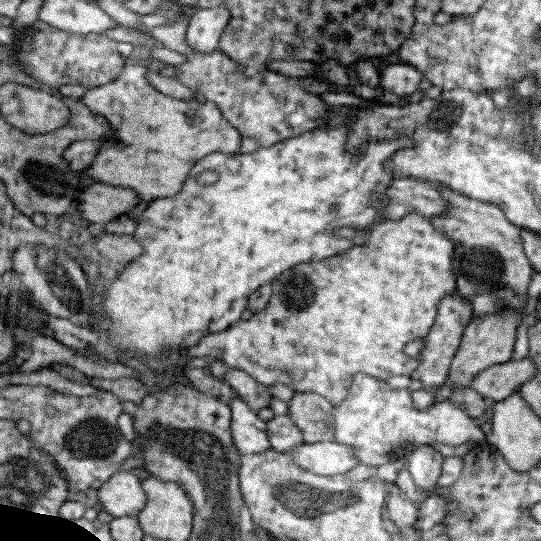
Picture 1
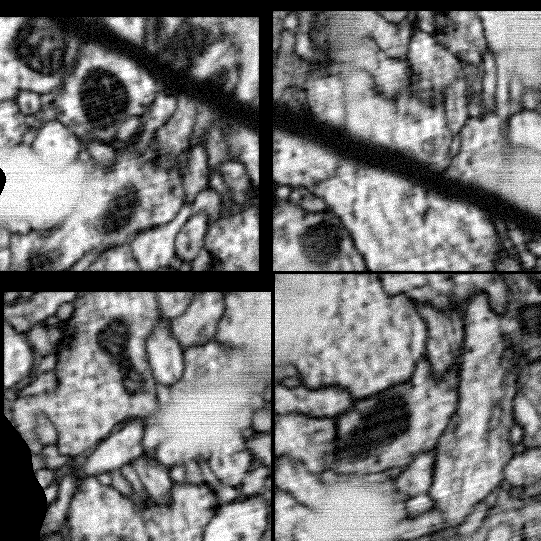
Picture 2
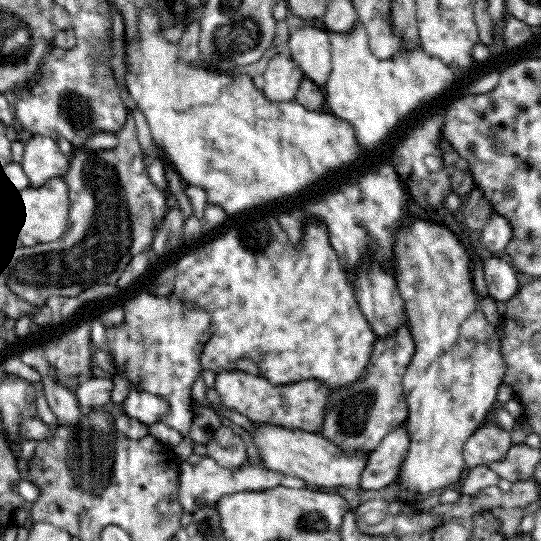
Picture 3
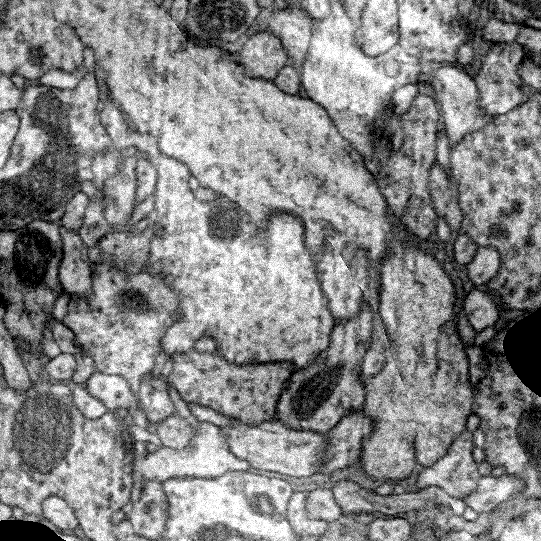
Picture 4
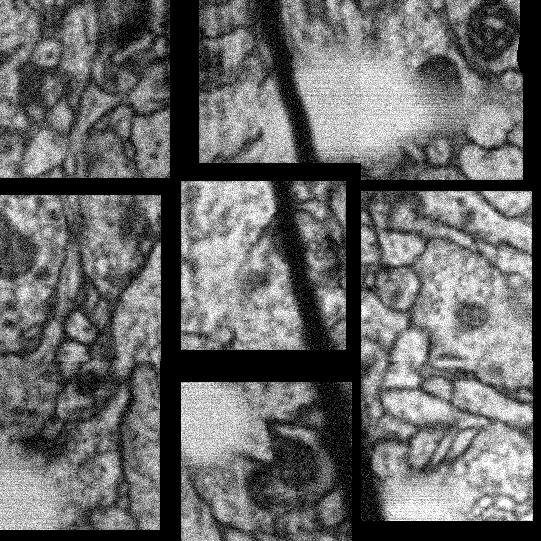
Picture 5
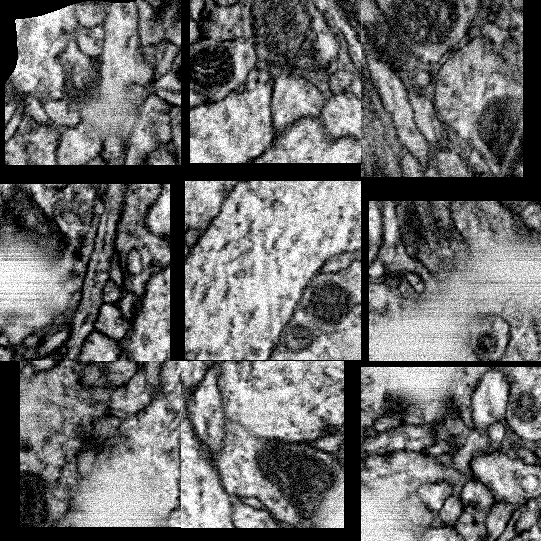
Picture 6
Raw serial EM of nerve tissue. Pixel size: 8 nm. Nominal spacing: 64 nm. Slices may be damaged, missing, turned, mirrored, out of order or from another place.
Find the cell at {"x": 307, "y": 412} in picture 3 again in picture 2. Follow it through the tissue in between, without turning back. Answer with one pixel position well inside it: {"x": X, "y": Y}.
{"x": 334, "y": 402}

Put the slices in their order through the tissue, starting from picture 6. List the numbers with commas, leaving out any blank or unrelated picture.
6, 5, 2, 1, 3, 4

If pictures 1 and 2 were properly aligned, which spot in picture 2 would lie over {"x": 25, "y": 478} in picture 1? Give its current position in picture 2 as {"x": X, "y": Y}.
{"x": 46, "y": 42}

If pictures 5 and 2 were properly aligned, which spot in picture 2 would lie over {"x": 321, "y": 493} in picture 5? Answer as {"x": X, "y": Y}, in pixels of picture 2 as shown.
{"x": 330, "y": 482}

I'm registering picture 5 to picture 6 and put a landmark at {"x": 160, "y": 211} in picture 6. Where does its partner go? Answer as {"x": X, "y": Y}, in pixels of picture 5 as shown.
{"x": 127, "y": 220}

